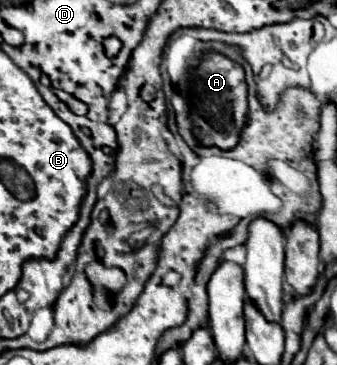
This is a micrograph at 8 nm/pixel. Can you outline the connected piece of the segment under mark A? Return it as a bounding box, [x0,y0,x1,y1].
[185,52,247,150]

